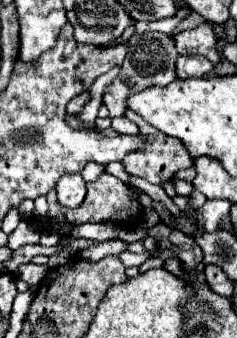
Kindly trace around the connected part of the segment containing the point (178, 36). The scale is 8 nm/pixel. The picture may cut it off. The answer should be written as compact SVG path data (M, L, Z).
M203 23L195 29L175 33L175 45L179 55L203 55L211 63L219 63L219 53L215 47L215 35L211 23Z

